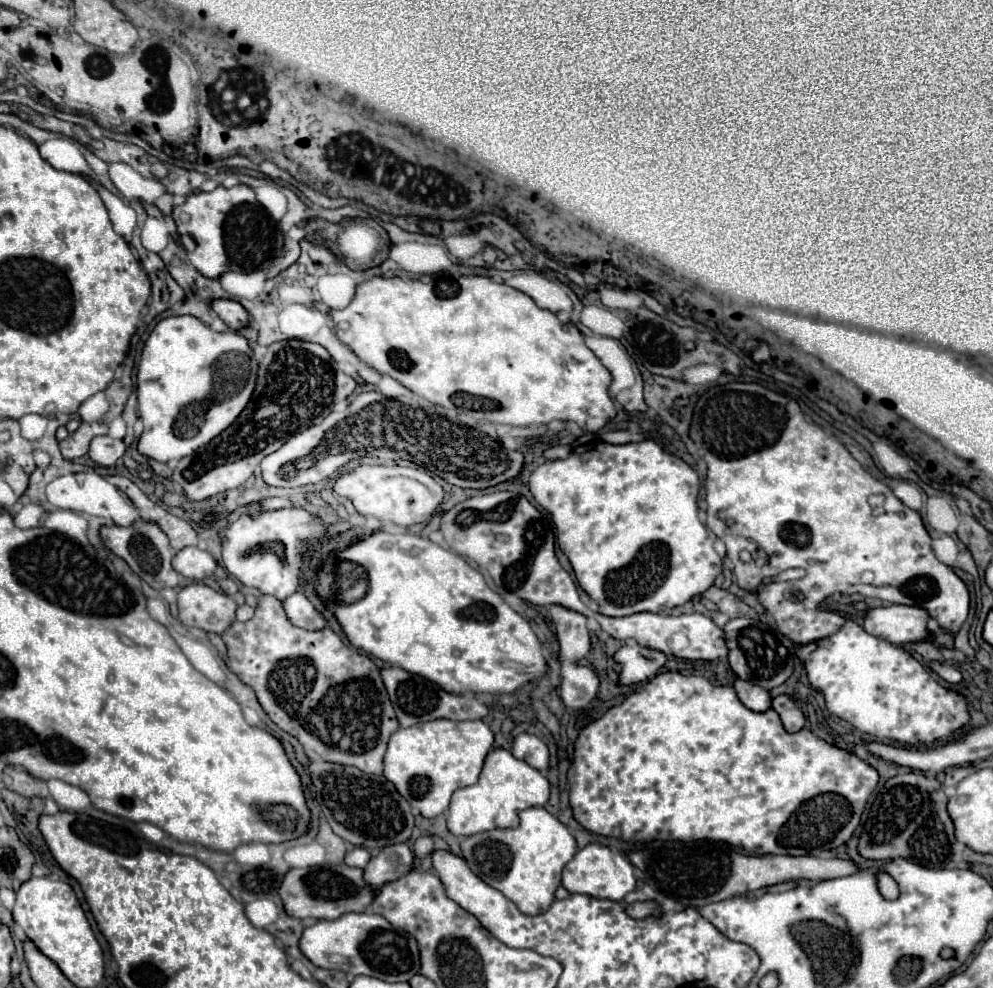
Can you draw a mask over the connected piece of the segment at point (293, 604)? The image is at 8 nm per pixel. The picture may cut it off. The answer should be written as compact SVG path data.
M301 592L283 600L283 608L285 608L289 620L299 628L305 628L305 630L323 630L323 628L327 628L325 616Z

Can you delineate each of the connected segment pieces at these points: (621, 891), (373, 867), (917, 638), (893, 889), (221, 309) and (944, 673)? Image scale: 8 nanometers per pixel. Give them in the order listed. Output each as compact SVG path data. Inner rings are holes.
M587 844L581 848L571 862L565 864L563 868L563 878L561 884L575 894L587 894L593 898L605 898L605 900L623 900L625 894L629 894L635 888L635 874L633 874L633 864L621 856L613 854L607 846L601 844Z
M395 844L383 848L365 868L365 880L371 886L383 886L411 872L413 852L407 844Z
M887 604L867 612L863 620L863 628L891 644L907 644L907 642L923 642L931 636L927 628L929 612L917 606L901 606Z
M881 872L881 874L879 874L879 878L877 878L877 884L879 884L879 892L881 892L887 900L895 900L895 898L899 896L897 882L895 882L889 874Z
M217 298L211 302L211 308L217 312L217 316L233 330L243 328L249 322L249 312L235 300L227 298Z
M931 662L931 668L949 684L959 684L961 682L961 672L953 666L953 664L939 664L939 662Z

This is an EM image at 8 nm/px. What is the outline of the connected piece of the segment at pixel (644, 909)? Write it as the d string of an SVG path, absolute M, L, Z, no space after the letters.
M635 902L635 904L629 904L627 906L627 912L633 918L645 918L649 914L661 914L661 910L653 902Z

